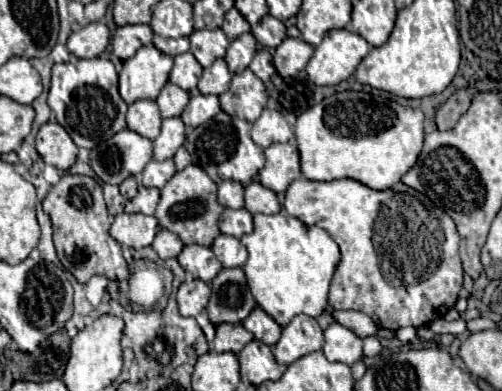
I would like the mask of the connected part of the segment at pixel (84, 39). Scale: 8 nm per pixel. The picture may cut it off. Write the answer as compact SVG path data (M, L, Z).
M92 22L78 32L72 32L72 36L68 38L68 50L78 58L96 58L100 52L106 50L108 42L110 32L106 24Z

